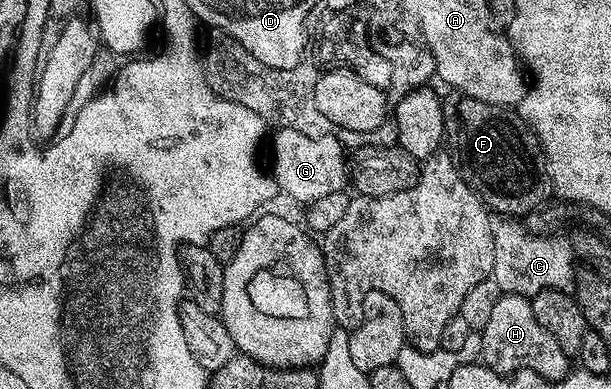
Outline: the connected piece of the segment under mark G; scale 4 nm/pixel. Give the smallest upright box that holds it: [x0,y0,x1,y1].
[270,127,350,205]

